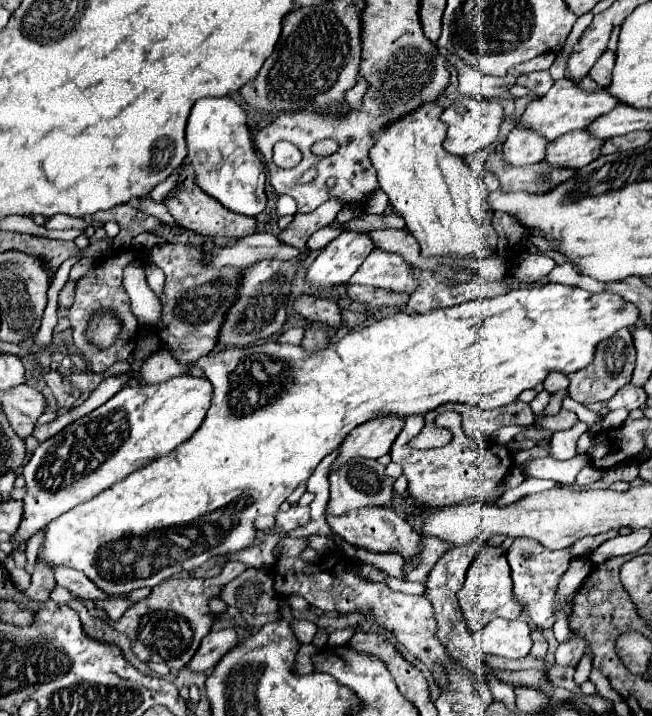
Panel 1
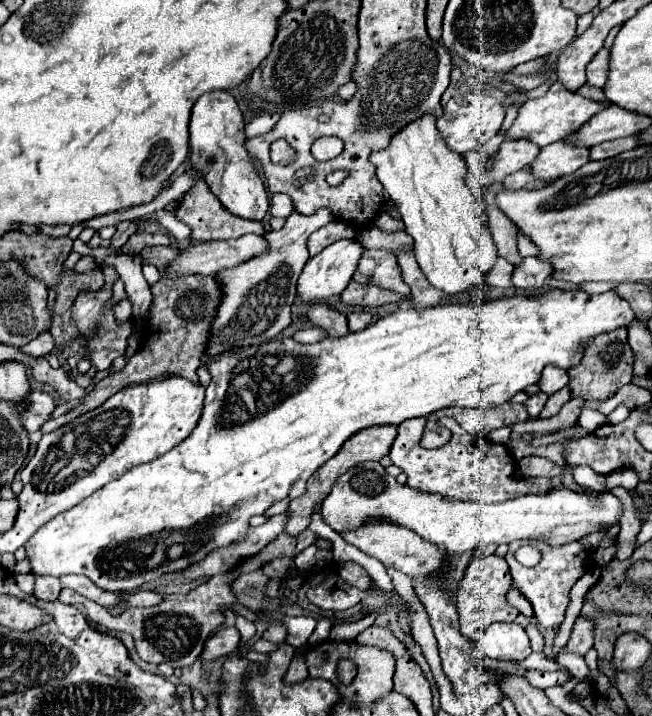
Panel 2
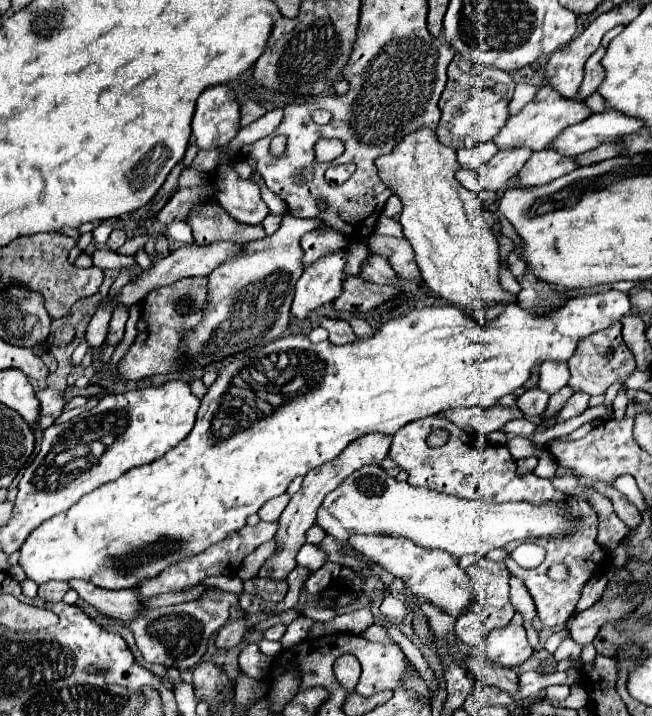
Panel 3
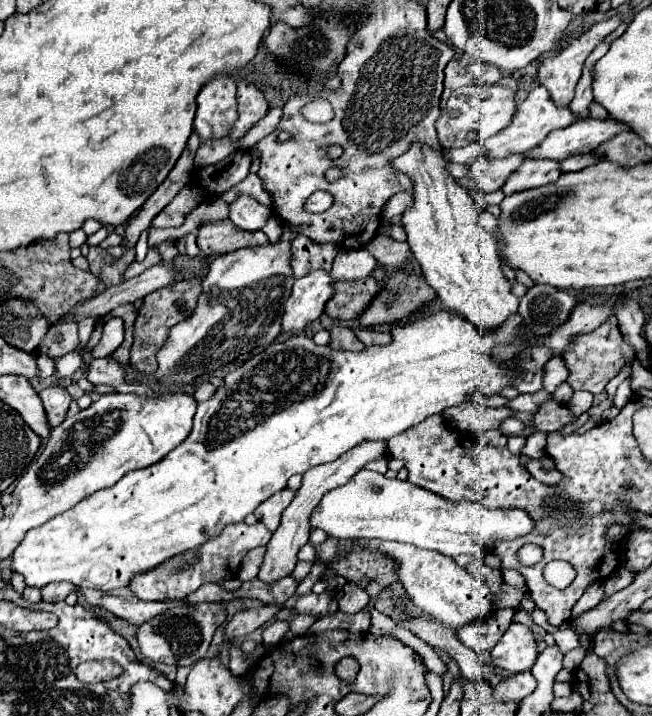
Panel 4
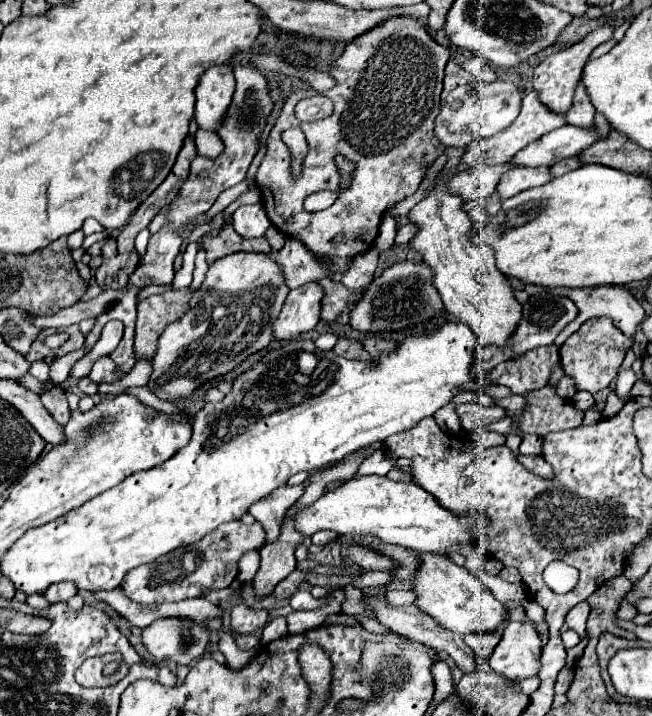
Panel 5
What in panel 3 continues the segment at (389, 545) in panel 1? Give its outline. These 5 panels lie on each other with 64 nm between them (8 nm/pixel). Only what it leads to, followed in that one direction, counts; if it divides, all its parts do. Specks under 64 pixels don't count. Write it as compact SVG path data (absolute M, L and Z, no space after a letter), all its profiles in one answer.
M354 534L348 538L348 544L356 548L360 554L364 554L366 558L370 558L374 564L378 564L380 568L402 578L408 590L412 590L412 594L418 596L418 600L430 600L454 618L458 618L472 600L472 590L468 588L468 576L464 570L460 570L458 560L454 560L448 552L418 546L416 542L404 536L396 538L386 534L378 534L378 536Z

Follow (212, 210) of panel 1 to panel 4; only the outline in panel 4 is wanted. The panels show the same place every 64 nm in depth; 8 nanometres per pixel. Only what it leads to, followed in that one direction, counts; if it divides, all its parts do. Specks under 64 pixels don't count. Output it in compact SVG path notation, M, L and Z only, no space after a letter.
M214 220L206 222L198 228L198 248L204 254L226 254L244 246L264 244L268 238L262 230L246 232L232 224L232 220Z

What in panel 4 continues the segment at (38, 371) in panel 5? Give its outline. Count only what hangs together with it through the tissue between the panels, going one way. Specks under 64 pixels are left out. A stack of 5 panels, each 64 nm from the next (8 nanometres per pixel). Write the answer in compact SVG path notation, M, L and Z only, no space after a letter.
M38 356L38 366L40 366L40 378L48 378L56 370L56 362L50 356Z

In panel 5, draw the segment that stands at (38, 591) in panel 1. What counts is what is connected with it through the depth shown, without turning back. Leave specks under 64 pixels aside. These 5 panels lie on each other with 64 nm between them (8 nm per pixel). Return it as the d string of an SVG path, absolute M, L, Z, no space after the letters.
M52 584L46 592L44 598L54 604L54 602L66 602L70 596L74 596L78 592L78 588L74 584Z

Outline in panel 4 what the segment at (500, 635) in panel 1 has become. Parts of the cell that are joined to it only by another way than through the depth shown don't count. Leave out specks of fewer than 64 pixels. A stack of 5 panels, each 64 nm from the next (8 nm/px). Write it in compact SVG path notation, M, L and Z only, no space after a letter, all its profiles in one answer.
M512 622L492 648L492 664L510 674L530 670L536 662L536 656L538 652L532 630L518 622Z

